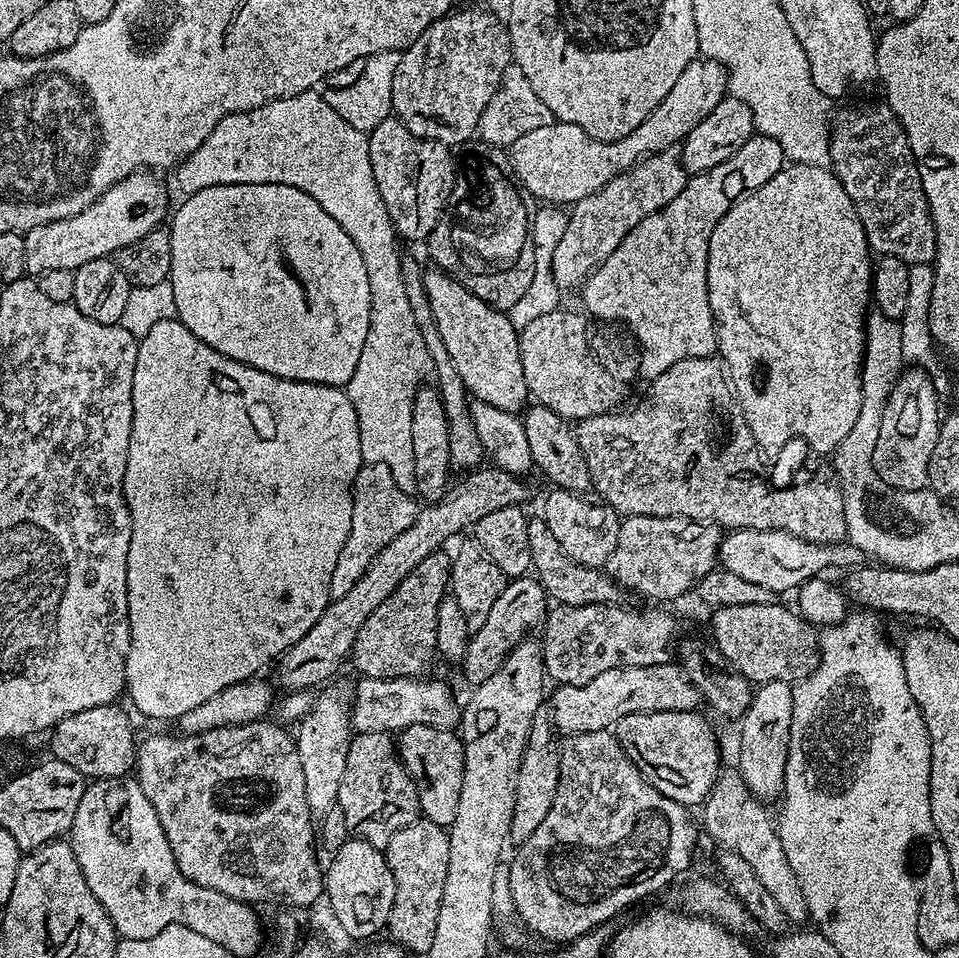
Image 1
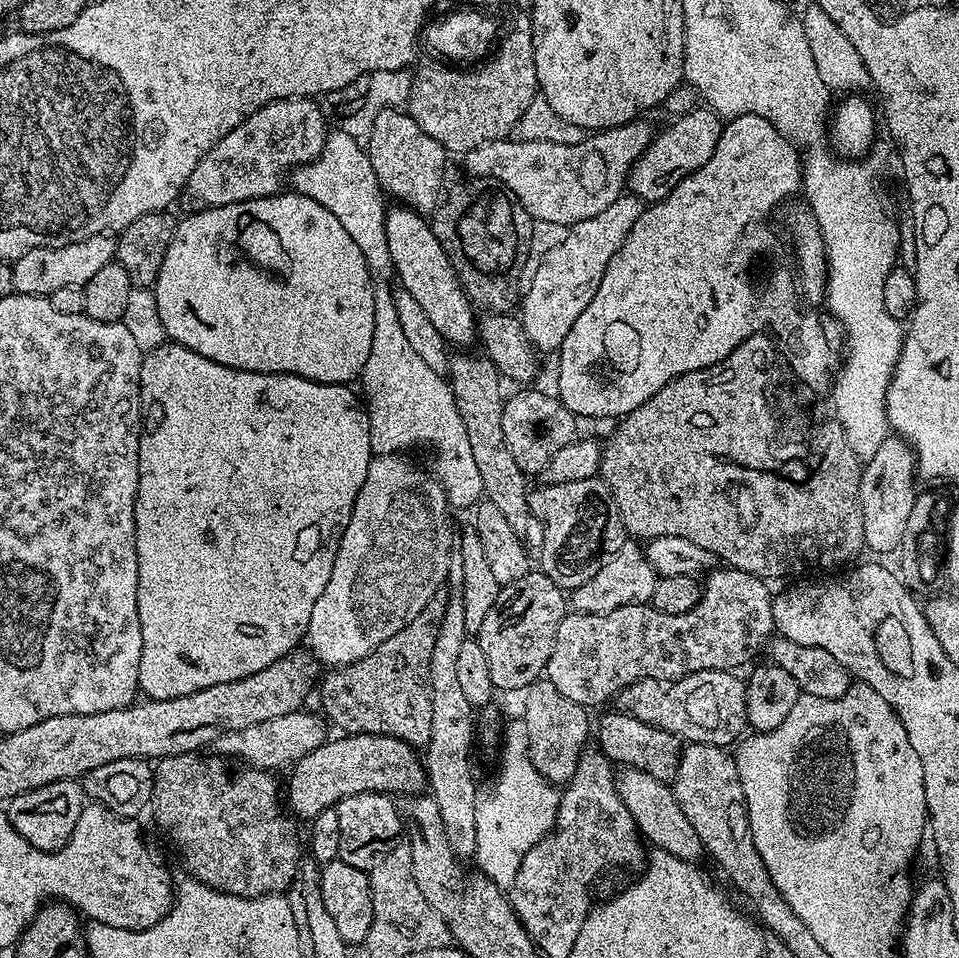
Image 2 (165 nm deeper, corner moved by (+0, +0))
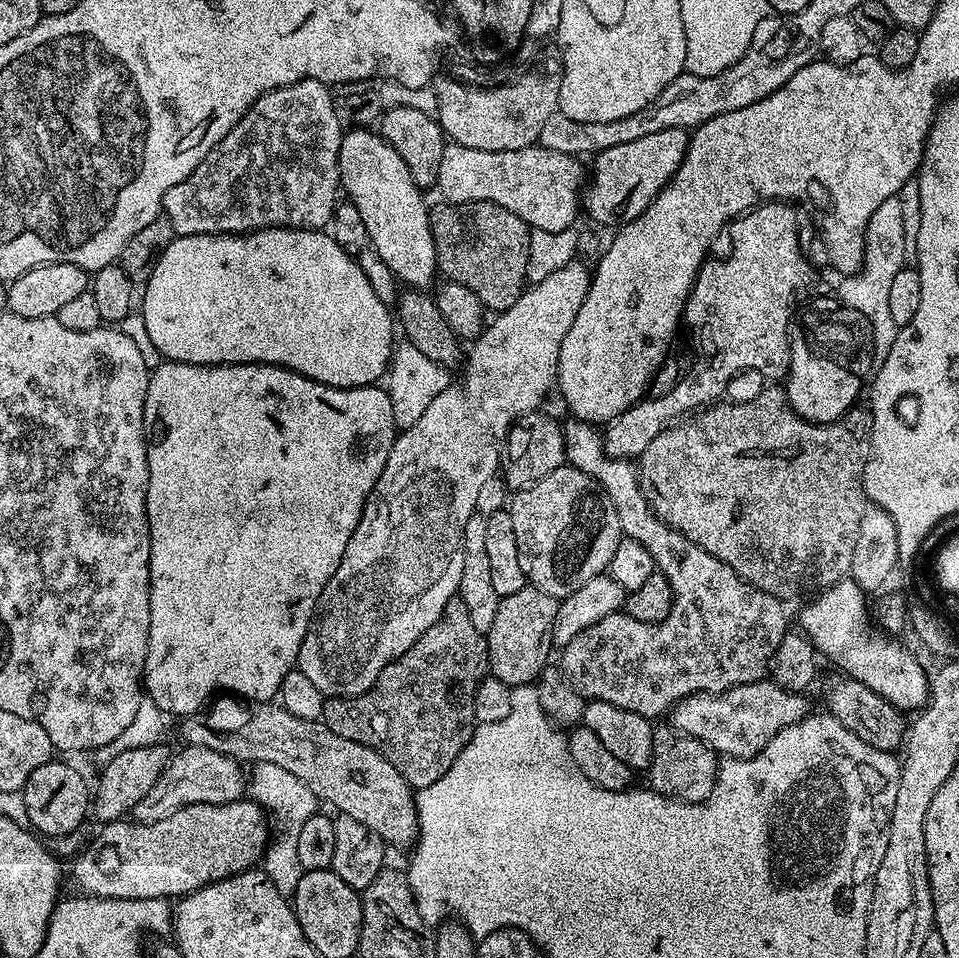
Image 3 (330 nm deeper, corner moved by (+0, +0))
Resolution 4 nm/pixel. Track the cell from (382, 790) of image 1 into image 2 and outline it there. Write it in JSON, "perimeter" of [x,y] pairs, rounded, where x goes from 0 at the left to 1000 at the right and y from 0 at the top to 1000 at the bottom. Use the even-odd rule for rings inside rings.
{"perimeter":[[[379,827],[350,838],[352,871],[357,874],[357,879],[352,879],[353,898],[387,911],[388,906],[403,896],[405,888],[411,884],[412,873],[419,868],[419,848],[409,835],[412,834],[408,830],[398,827]]]}

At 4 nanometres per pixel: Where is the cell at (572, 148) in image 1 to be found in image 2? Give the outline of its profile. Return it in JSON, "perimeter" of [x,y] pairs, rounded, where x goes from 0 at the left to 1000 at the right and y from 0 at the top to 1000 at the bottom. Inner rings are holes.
{"perimeter":[[[664,123],[658,125],[655,129],[645,129],[643,134],[631,134],[623,137],[620,140],[610,141],[607,148],[603,148],[599,152],[590,152],[589,150],[579,150],[578,148],[544,148],[543,146],[535,146],[533,144],[522,144],[512,146],[503,152],[498,152],[494,157],[483,160],[484,175],[489,185],[492,186],[512,186],[520,190],[523,194],[528,194],[531,200],[538,204],[538,209],[547,219],[555,224],[556,231],[564,230],[565,232],[582,232],[591,236],[607,232],[611,228],[619,228],[619,223],[628,223],[628,219],[632,219],[632,215],[636,215],[636,211],[640,211],[652,199],[655,191],[655,183],[661,173],[661,169],[674,157],[674,152],[678,152],[682,141],[682,134],[675,129],[675,124]]]}

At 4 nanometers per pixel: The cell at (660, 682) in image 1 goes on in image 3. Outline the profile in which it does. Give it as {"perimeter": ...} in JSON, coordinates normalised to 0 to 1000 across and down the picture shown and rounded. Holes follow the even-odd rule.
{"perimeter":[[[798,708],[756,722],[729,722],[711,729],[701,738],[699,756],[706,764],[739,778],[752,790],[767,789],[777,793],[797,782],[811,762],[844,746],[843,729],[837,722],[822,722]]]}

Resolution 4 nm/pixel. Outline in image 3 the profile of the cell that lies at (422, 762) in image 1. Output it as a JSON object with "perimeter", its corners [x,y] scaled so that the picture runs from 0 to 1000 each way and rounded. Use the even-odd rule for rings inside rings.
{"perimeter":[[[251,833],[249,835],[241,835],[235,839],[203,839],[202,841],[194,841],[188,843],[184,848],[179,848],[173,854],[169,854],[165,858],[156,858],[155,860],[144,860],[137,855],[118,856],[109,859],[108,864],[99,870],[96,876],[92,878],[90,884],[80,889],[75,902],[75,914],[79,918],[79,923],[84,927],[88,935],[105,935],[108,939],[151,939],[152,937],[165,937],[166,939],[175,939],[176,937],[187,937],[195,935],[198,931],[205,931],[206,928],[213,927],[216,923],[222,923],[228,919],[240,916],[244,912],[254,910],[259,906],[268,905],[274,899],[276,886],[282,880],[282,871],[279,873],[279,856],[276,844],[271,842],[266,835],[262,833]]]}

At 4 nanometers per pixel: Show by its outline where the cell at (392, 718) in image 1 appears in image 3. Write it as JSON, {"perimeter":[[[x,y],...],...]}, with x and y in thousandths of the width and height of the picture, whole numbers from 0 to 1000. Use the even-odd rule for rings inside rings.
{"perimeter":[[[211,779],[201,781],[189,780],[189,785],[176,792],[173,804],[165,816],[140,841],[136,849],[137,855],[144,860],[155,860],[173,854],[194,841],[203,839],[235,839],[241,835],[249,835],[257,827],[257,806],[253,806],[251,794],[240,791],[227,783],[215,783]]]}

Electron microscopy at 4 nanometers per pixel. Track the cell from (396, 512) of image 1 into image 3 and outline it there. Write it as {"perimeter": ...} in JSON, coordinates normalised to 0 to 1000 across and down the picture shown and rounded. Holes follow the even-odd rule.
{"perimeter":[[[592,275],[588,280],[575,284],[571,289],[560,296],[547,300],[546,304],[542,306],[540,315],[536,315],[536,319],[532,319],[527,326],[520,327],[516,331],[517,335],[514,338],[512,335],[505,346],[491,356],[489,363],[492,364],[489,367],[487,364],[486,367],[486,379],[483,381],[483,384],[485,383],[484,394],[480,397],[480,405],[468,403],[465,407],[461,407],[461,411],[457,411],[457,415],[453,415],[453,420],[448,420],[448,424],[444,424],[440,436],[436,436],[436,441],[432,441],[432,445],[420,448],[414,454],[411,466],[407,470],[407,478],[403,478],[403,486],[398,486],[398,495],[394,499],[390,511],[380,524],[377,541],[369,553],[365,566],[361,566],[361,578],[357,578],[357,587],[352,587],[352,595],[348,595],[348,603],[344,603],[344,608],[340,608],[340,616],[336,616],[336,620],[332,624],[330,640],[325,642],[325,648],[319,658],[319,666],[315,666],[315,674],[309,688],[312,701],[319,704],[319,708],[323,708],[323,712],[327,712],[327,716],[332,716],[332,720],[340,729],[372,727],[386,721],[394,704],[398,704],[398,699],[403,695],[407,695],[407,691],[411,691],[416,685],[423,683],[423,678],[428,678],[428,674],[432,674],[432,670],[436,670],[436,666],[440,666],[440,662],[444,662],[444,658],[448,658],[448,653],[453,653],[453,649],[457,649],[461,637],[465,637],[465,628],[469,628],[469,624],[479,619],[482,608],[484,554],[486,553],[486,545],[490,545],[490,541],[496,534],[498,516],[503,513],[503,507],[507,507],[507,503],[511,503],[518,496],[521,486],[521,469],[526,458],[530,456],[532,445],[541,434],[560,429],[564,425],[563,421],[566,420],[567,412],[575,405],[577,408],[582,370],[586,365],[586,353],[590,353],[594,340],[599,340],[599,332],[603,328],[603,324],[607,324],[607,315],[613,306],[615,280],[614,277],[612,280],[611,277],[603,275]]]}

